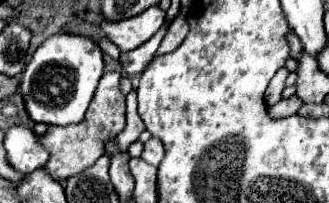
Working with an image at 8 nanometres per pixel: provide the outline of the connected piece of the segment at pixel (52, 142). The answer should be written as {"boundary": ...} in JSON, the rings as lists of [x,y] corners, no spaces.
{"boundary":[[[107,71],[101,77],[99,89],[95,91],[95,97],[91,99],[91,105],[79,125],[67,125],[67,127],[51,125],[47,129],[47,133],[39,137],[39,143],[49,151],[49,161],[45,165],[45,171],[55,181],[69,179],[71,175],[83,173],[85,169],[95,165],[95,161],[105,151],[105,143],[123,131],[123,127],[125,127],[125,95],[119,91],[119,79],[121,79],[121,73],[117,73],[117,71]]]}

